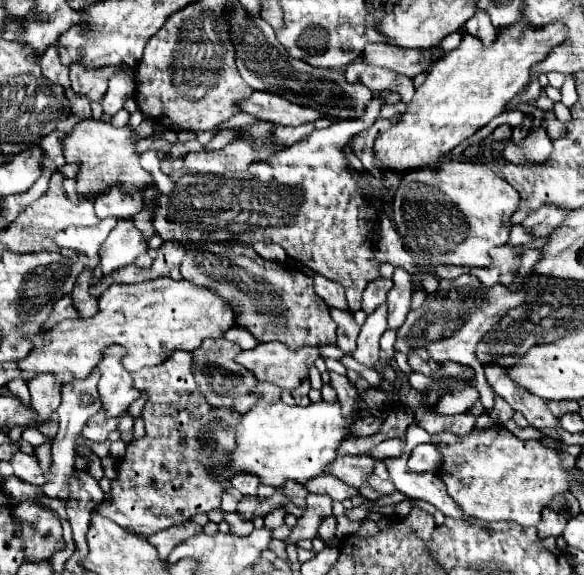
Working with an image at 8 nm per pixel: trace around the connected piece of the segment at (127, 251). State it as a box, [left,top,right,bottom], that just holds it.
[100,217,148,275]

